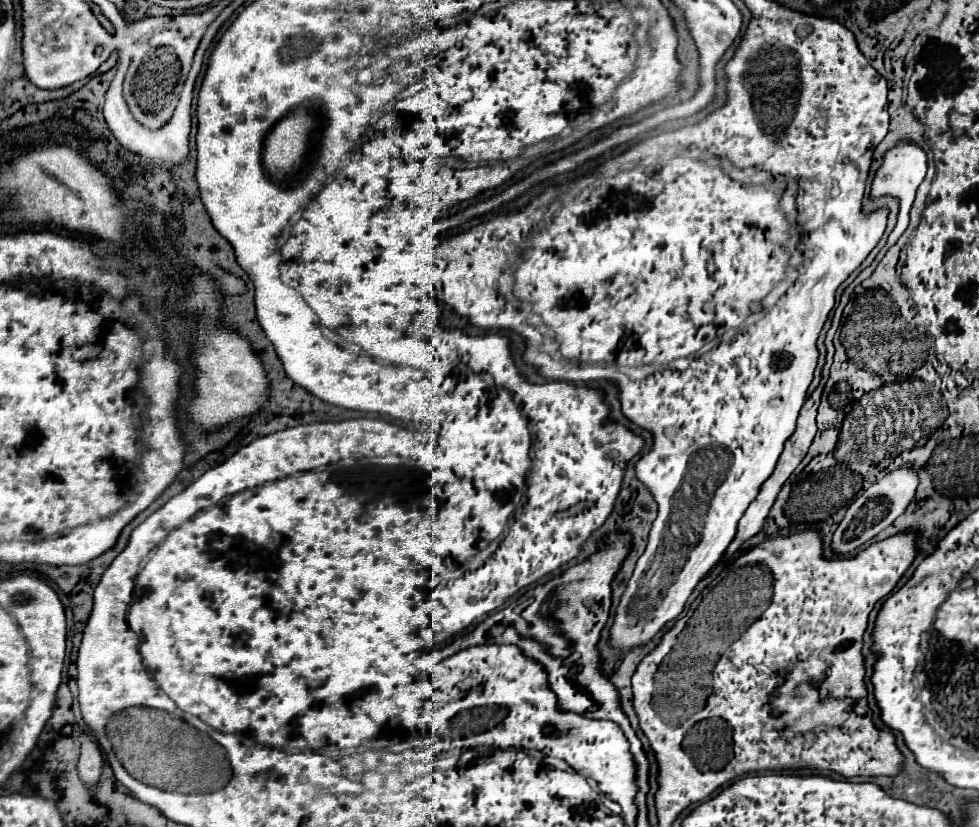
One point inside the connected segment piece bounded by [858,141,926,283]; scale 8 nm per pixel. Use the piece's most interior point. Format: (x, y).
(904, 167)

